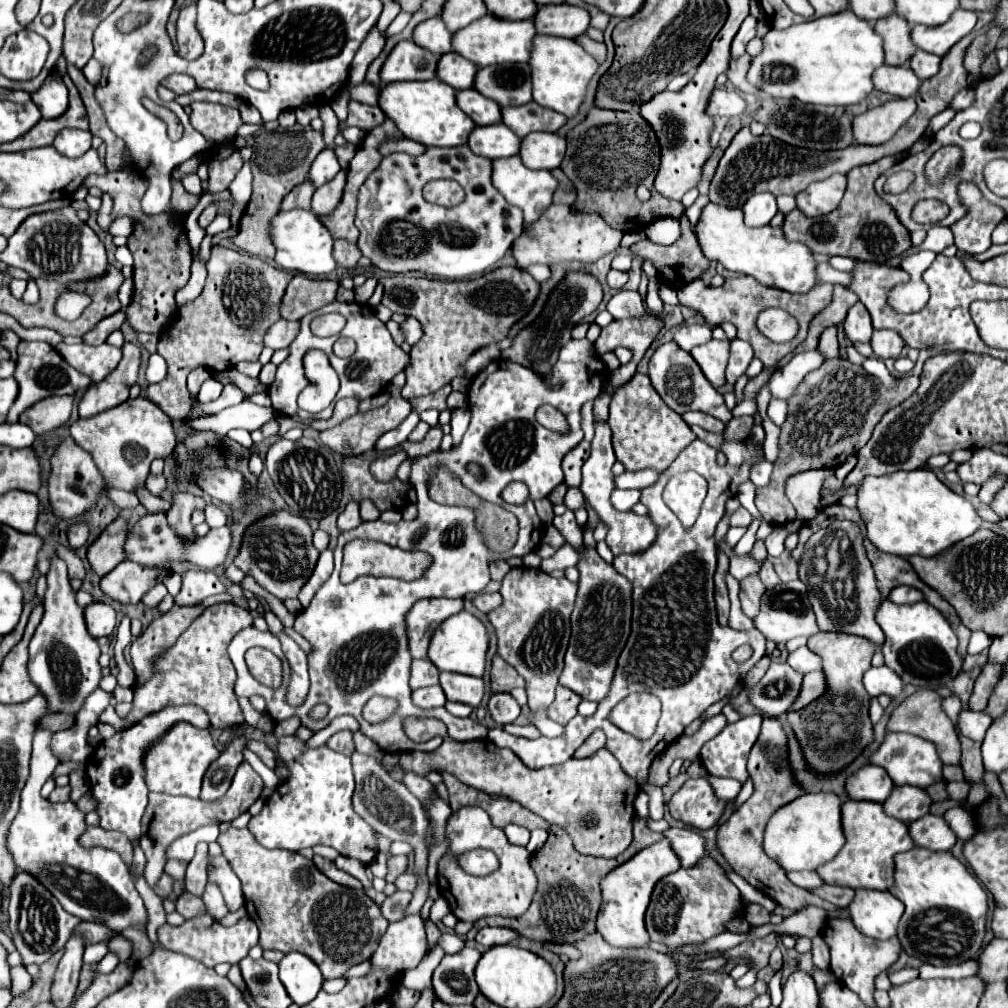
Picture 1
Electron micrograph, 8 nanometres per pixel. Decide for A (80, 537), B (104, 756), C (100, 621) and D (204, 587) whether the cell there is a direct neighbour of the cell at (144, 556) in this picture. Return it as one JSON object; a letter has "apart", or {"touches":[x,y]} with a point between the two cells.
{"A":"apart","B":"apart","C":"apart","D":{"touches":[200,569]}}

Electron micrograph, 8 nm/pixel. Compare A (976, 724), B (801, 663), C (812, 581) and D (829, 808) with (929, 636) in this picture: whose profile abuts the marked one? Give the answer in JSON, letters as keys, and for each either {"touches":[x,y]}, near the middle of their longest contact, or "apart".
{"A":"apart","B":"apart","C":{"touches":[878,624]},"D":"apart"}

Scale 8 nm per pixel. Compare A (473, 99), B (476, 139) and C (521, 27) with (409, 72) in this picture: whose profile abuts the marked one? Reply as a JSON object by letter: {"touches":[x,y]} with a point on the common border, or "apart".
{"A":"apart","B":"apart","C":"apart"}

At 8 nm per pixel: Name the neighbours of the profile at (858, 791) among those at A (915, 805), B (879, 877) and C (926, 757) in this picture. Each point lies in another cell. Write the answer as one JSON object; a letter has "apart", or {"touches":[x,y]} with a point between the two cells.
{"A":{"touches":[888,794]},"B":{"touches":[865,800]},"C":{"touches":[885,770]}}

